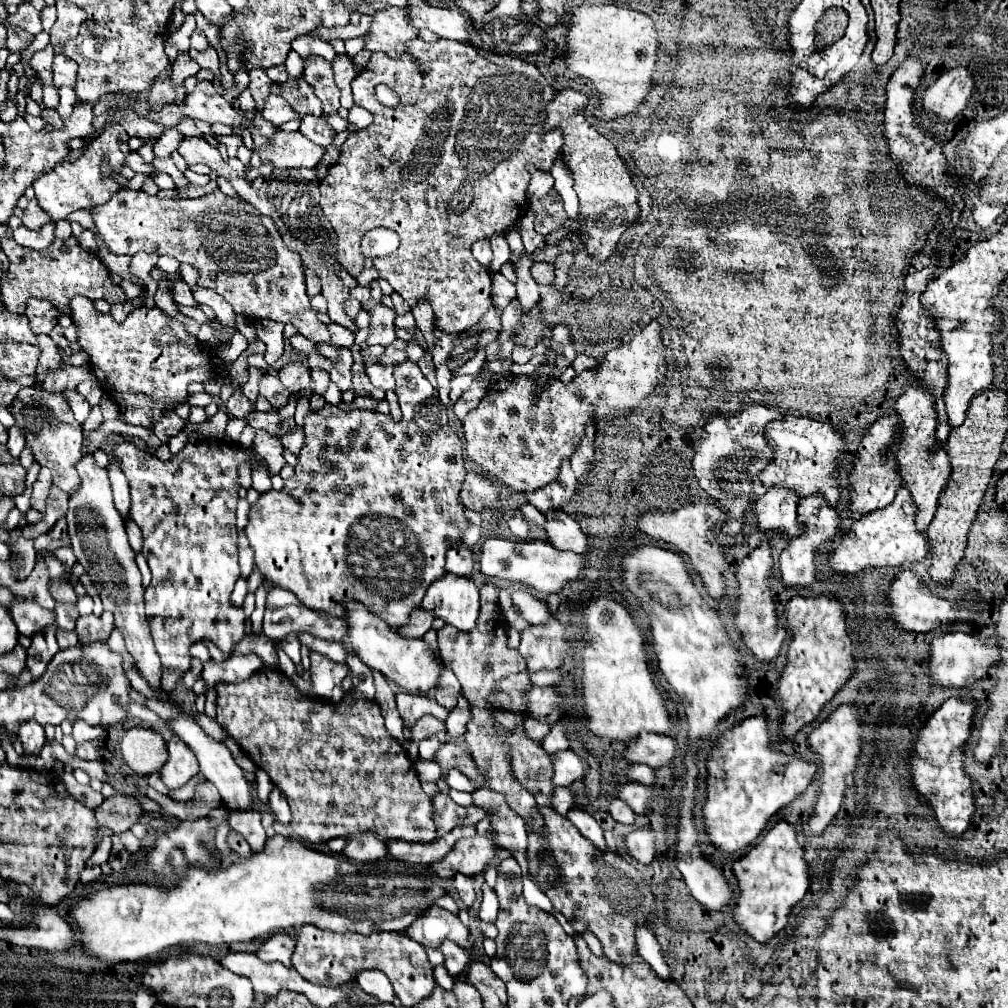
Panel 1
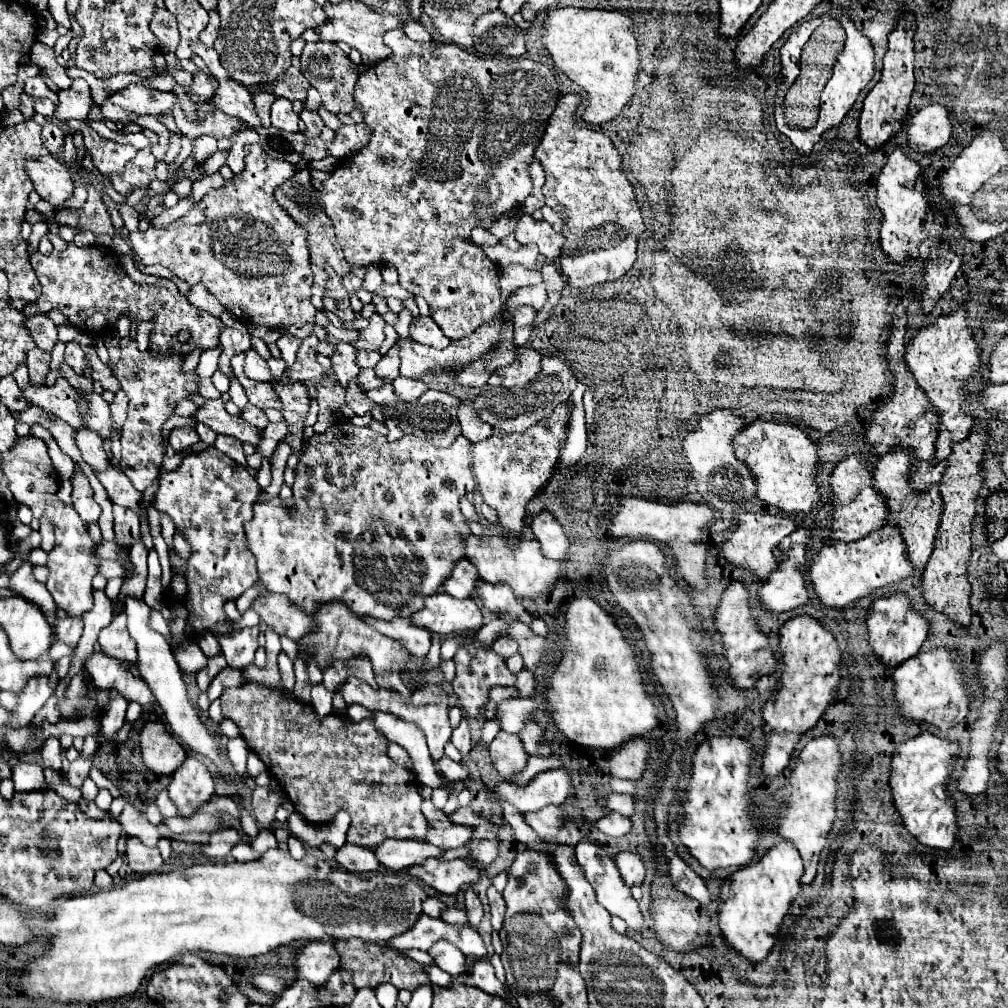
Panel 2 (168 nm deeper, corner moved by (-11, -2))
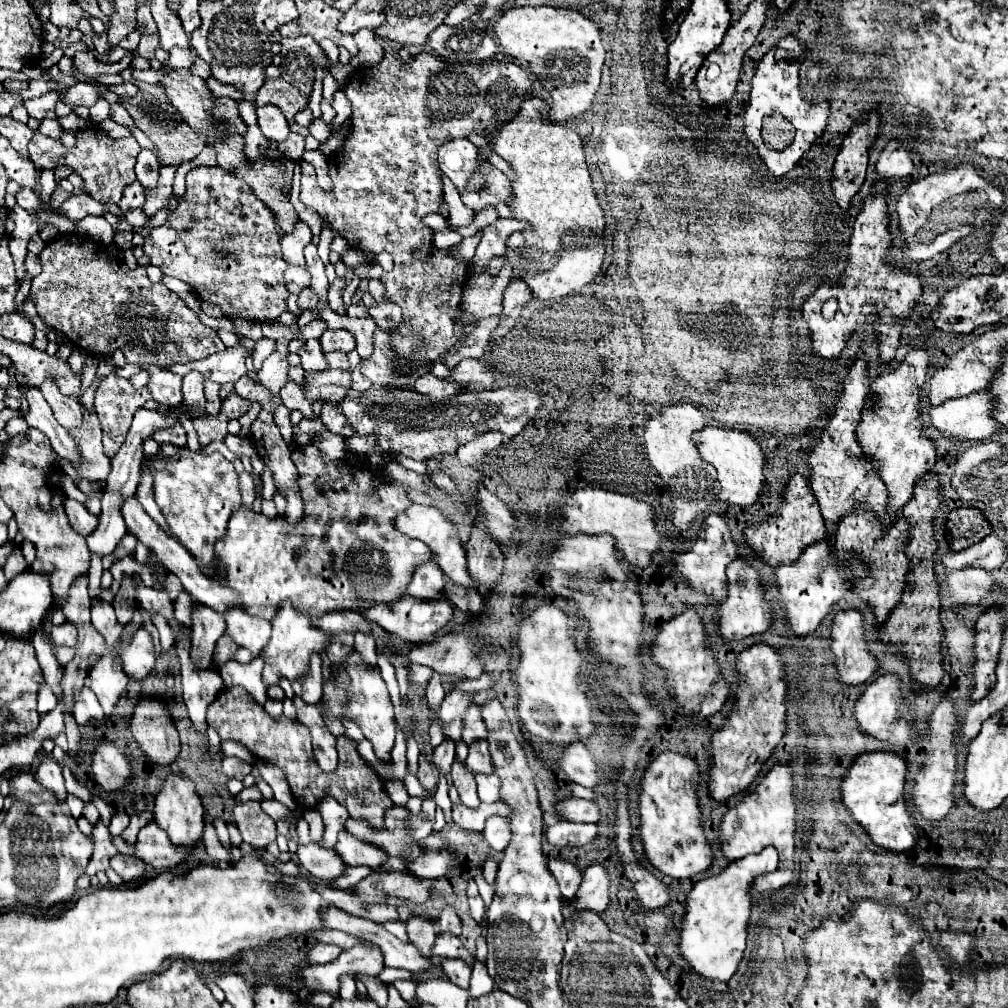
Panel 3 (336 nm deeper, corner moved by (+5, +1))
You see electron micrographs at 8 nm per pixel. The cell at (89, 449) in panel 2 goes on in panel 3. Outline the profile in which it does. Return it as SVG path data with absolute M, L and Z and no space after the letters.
M46 380L40 386L40 392L46 398L46 402L50 404L52 412L56 414L56 420L60 422L60 426L64 426L64 430L72 432L72 430L76 430L76 426L80 426L80 422L82 422L82 404L80 404L78 398L60 394L58 386L52 380Z

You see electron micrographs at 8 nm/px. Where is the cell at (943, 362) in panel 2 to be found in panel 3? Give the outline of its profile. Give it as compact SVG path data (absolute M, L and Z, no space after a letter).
M912 348L890 374L872 380L870 392L878 396L878 406L864 410L862 422L856 430L864 454L874 458L880 470L880 478L890 492L890 520L894 520L898 508L902 508L912 498L916 480L922 478L936 462L936 444L924 434L926 428L922 426L922 416L918 410L920 392L934 358L936 352L930 348Z

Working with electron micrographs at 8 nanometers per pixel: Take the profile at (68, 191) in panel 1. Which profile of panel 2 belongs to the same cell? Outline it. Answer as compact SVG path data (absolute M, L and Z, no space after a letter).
M44 155L38 159L24 161L26 173L34 183L38 195L54 207L62 207L66 199L74 193L72 173L52 155Z

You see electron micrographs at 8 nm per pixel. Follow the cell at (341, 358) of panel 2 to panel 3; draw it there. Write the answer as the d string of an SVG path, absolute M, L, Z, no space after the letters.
M308 340L308 344L298 350L298 354L300 354L300 358L302 358L302 368L304 368L306 372L326 370L326 368L328 368L324 350L322 350L322 346L320 346L318 340Z

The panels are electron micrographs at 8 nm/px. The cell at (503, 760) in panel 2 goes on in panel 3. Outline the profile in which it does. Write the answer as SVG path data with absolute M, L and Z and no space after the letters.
M486 740L472 742L470 752L468 752L468 758L466 758L466 764L468 764L468 768L472 772L484 772L484 774L494 772L494 764L492 764L488 742Z

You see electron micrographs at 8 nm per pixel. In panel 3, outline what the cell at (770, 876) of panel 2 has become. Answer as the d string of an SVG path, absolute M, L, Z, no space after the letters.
M774 846L764 848L760 854L730 862L728 868L716 876L702 878L694 884L686 902L686 916L682 922L680 954L690 966L708 980L728 982L738 970L738 964L746 950L748 922L754 906L752 882L760 874L768 874L778 868L778 852Z

